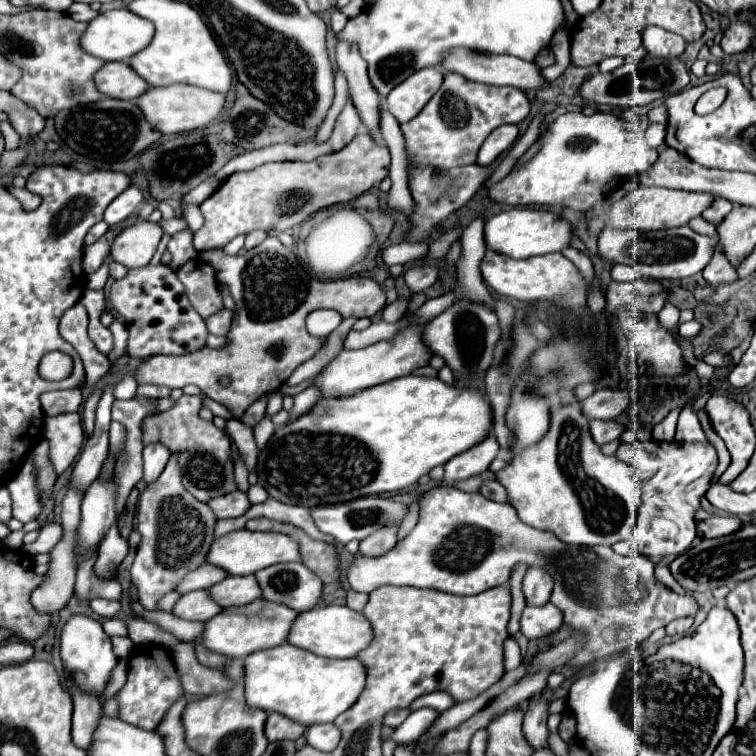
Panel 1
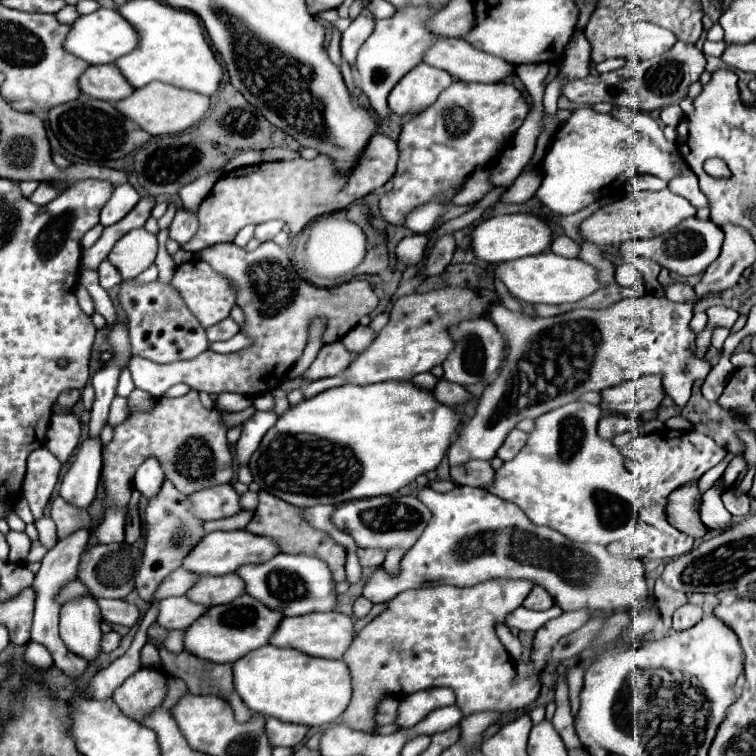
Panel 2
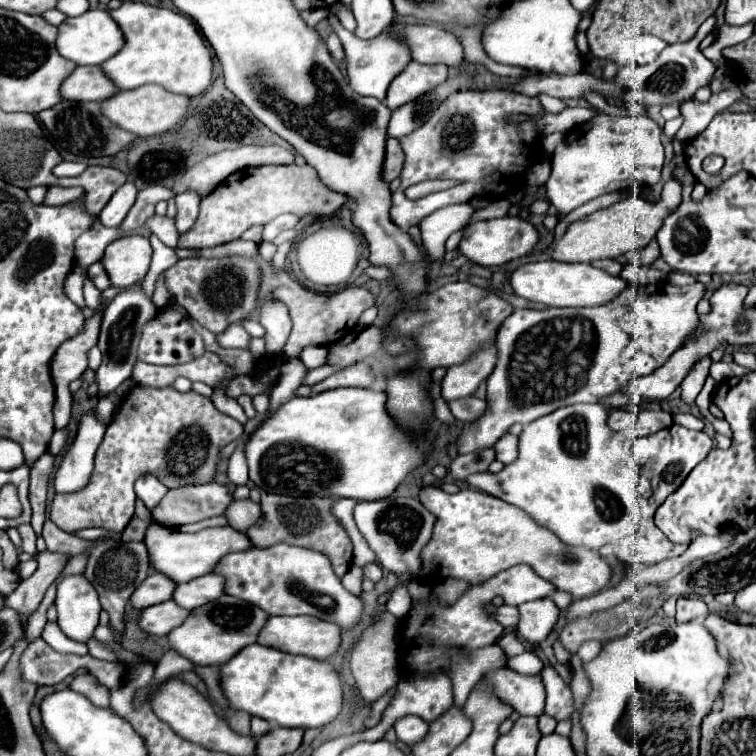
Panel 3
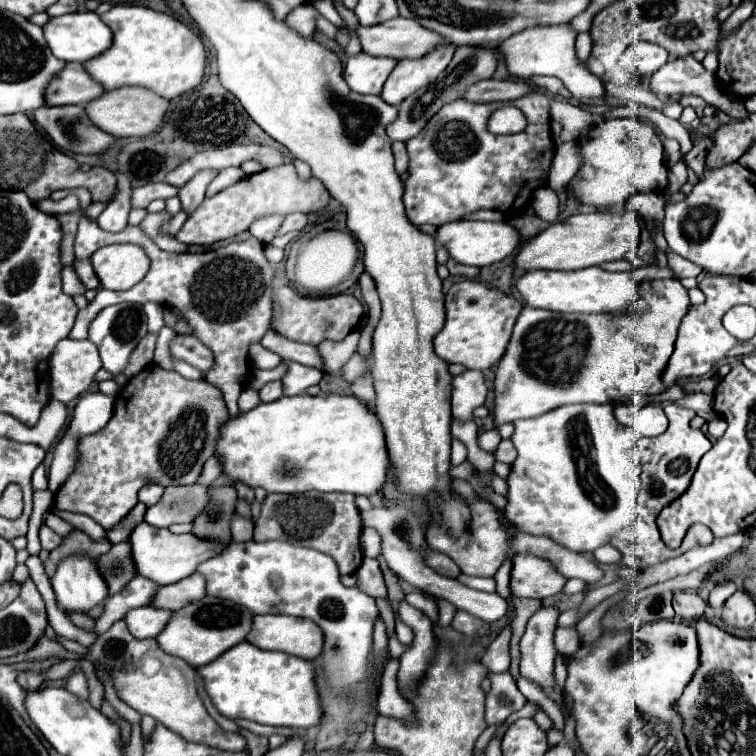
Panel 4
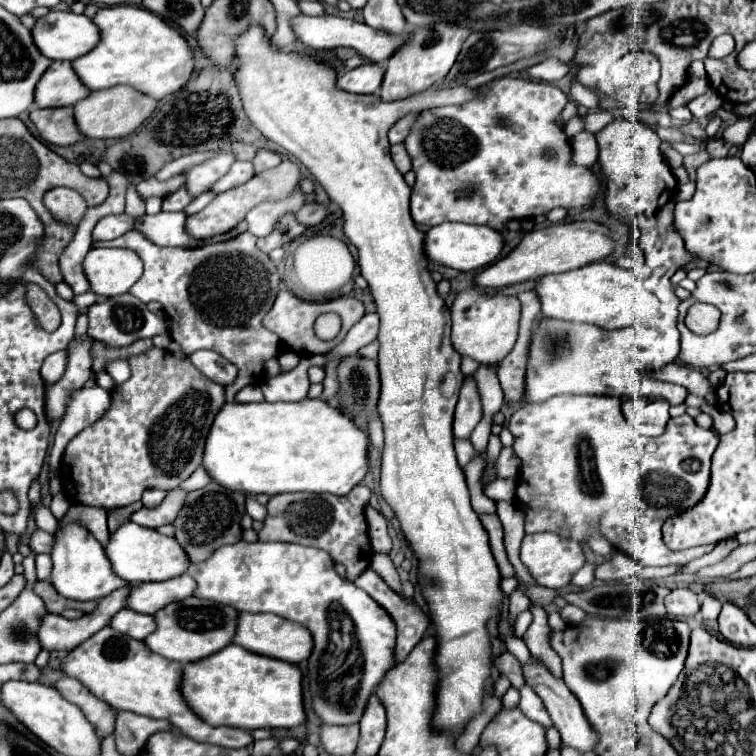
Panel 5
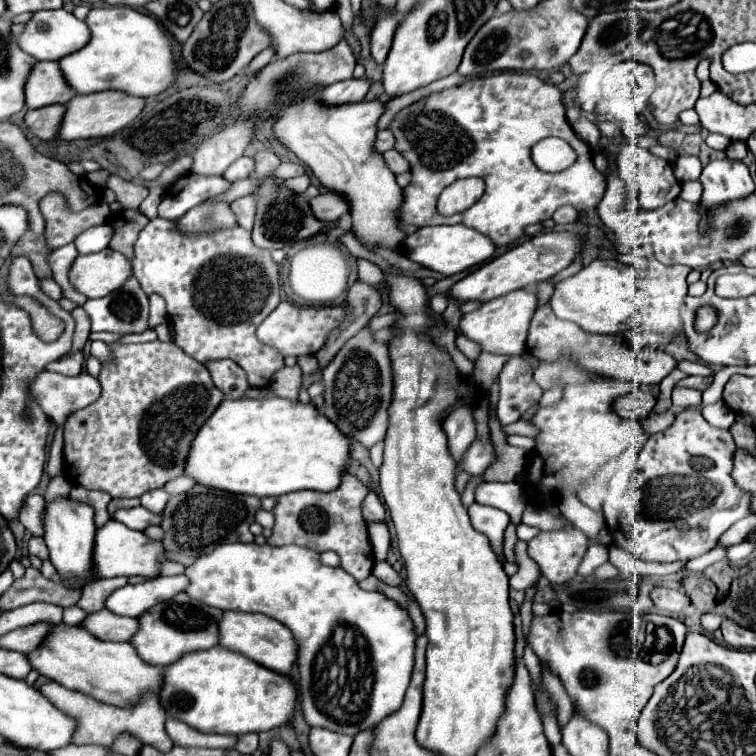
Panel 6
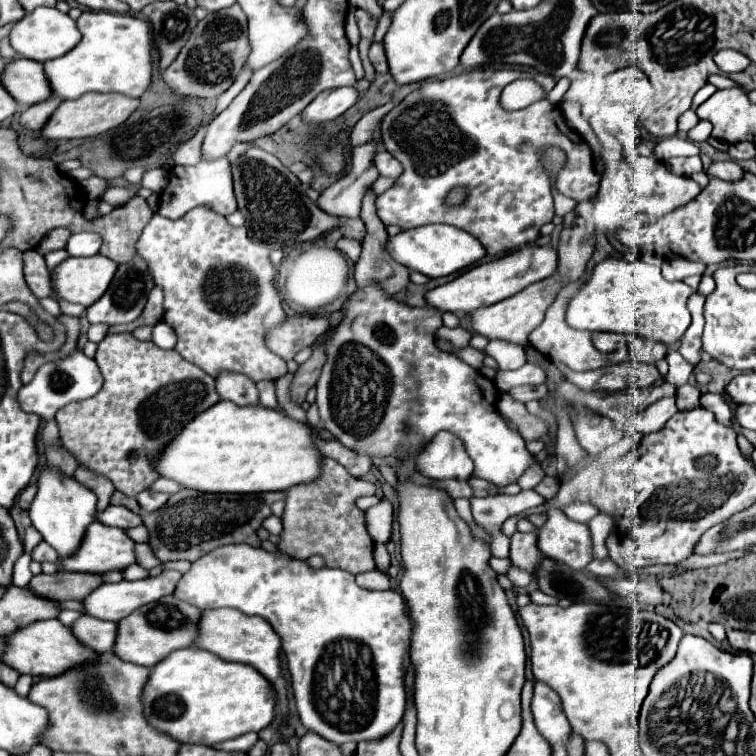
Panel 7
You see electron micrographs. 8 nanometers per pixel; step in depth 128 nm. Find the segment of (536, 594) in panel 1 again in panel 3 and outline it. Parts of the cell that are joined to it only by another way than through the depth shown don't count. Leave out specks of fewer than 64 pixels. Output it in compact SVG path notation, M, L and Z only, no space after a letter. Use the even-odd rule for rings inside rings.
M550 596L524 602L518 606L518 610L522 614L522 620L518 624L518 636L532 644L540 644L560 618L560 610Z

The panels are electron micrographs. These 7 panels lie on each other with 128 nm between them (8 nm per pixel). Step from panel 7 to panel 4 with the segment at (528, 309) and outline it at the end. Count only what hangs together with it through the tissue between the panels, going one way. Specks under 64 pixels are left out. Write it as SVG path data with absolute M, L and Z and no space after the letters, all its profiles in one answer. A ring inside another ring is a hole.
M464 280L450 286L444 294L446 322L444 328L434 338L434 350L448 364L462 364L466 368L492 368L502 358L516 316L522 310L522 302L514 296L508 296L498 290L488 290L484 284L476 280Z

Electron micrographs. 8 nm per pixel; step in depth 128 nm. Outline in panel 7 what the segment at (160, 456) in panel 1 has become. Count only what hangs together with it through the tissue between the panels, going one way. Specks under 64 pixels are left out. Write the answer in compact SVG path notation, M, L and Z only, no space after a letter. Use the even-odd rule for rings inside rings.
M144 490L136 496L136 500L140 502L144 512L156 512L156 508L166 504L168 494L160 494L160 492L154 492L154 490Z

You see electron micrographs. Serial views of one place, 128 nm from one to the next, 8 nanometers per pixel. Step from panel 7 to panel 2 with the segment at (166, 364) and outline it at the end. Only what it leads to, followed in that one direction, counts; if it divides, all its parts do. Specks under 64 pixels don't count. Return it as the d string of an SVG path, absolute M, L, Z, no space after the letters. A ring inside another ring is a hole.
M190 390L180 398L160 398L154 410L128 416L114 428L114 438L102 454L102 480L108 494L104 506L128 506L134 472L150 456L160 460L166 478L186 496L204 488L228 484L234 476L234 468L226 432L228 428L222 426L220 414L216 410L206 410L198 400L196 390ZM56 498L52 502L50 512L52 512L52 518L58 528L58 538L64 538L78 528L90 528L88 510L78 510L78 508L70 506L68 502L64 502L62 498Z

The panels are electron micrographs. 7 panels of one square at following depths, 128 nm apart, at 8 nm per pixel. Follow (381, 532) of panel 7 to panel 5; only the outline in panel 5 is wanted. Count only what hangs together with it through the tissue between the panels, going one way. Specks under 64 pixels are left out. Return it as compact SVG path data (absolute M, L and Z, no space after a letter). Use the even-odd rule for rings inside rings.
M374 554L374 558L372 558L372 568L384 578L384 582L386 582L388 586L394 588L394 592L396 592L398 596L404 596L402 584L400 584L400 576L398 576L398 572L396 572L392 560L388 558L388 554Z

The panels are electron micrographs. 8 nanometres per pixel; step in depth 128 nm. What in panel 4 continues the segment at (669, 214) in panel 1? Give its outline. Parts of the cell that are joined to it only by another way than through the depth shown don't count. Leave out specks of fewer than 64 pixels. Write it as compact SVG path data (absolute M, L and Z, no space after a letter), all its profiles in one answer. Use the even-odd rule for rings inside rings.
M684 158L670 168L668 180L670 180L668 182L668 194L678 192L686 184L686 180L688 180L688 164L686 164ZM626 208L624 212L592 212L576 214L570 220L554 222L530 242L526 242L516 256L514 264L522 270L580 270L588 266L598 266L602 262L620 260L630 250L638 248L642 234L642 220L636 210Z

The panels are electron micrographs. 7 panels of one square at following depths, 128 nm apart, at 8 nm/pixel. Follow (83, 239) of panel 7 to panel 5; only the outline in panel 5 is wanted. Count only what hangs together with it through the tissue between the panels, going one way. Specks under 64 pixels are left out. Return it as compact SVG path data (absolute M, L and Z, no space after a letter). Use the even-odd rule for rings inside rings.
M110 214L110 216L104 216L96 224L92 238L96 242L98 240L112 240L112 238L118 238L124 232L132 230L132 226L134 226L134 218L132 216L128 216L128 214Z

